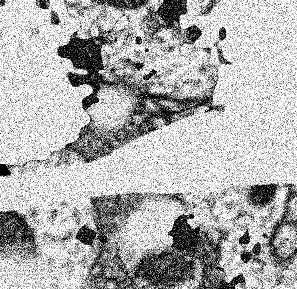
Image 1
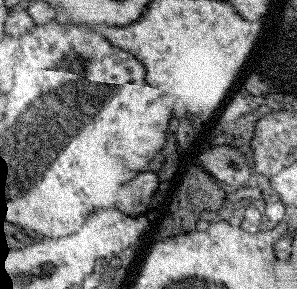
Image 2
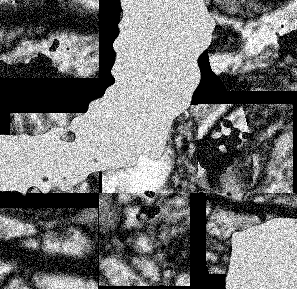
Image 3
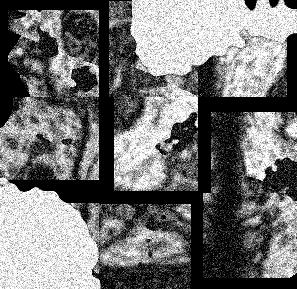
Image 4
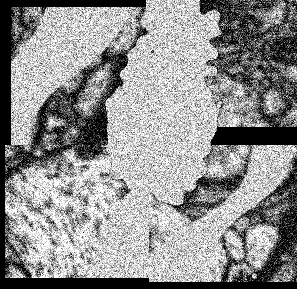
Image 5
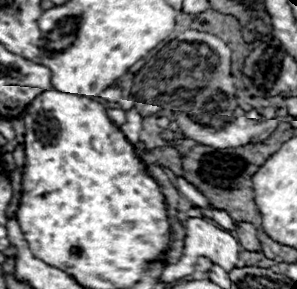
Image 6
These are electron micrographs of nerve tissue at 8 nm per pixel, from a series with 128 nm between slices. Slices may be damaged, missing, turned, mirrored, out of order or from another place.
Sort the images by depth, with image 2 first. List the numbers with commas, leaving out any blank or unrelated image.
2, 1, 6, 5, 4, 3

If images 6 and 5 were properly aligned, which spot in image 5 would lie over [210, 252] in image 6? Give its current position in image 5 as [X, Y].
[256, 241]

